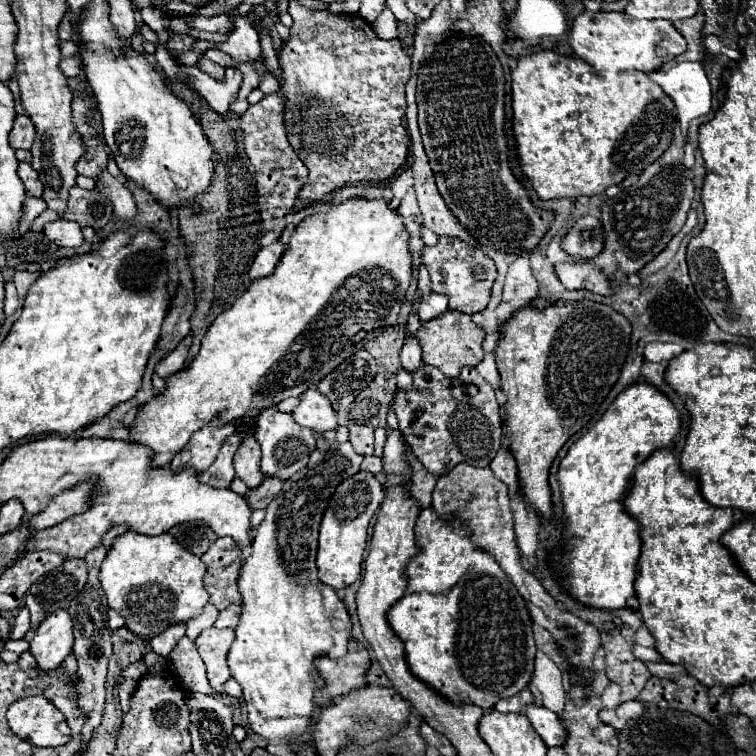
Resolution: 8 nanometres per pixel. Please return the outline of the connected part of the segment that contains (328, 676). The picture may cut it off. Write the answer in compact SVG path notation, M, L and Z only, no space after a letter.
M350 640L348 656L342 660L330 660L328 656L318 658L316 672L324 680L324 688L316 692L316 702L318 698L324 702L328 698L336 698L340 694L364 688L368 668L370 668L368 650L358 640Z

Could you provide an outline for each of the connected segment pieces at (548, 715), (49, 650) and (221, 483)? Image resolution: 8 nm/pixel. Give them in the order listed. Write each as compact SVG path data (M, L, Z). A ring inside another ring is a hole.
M536 704L528 706L528 708L524 710L524 714L528 716L532 728L538 732L538 736L544 740L544 744L546 744L548 748L562 746L562 744L566 742L568 734L566 734L566 728L562 726L558 714L546 710L544 706L536 706Z
M66 610L52 612L38 628L30 642L30 652L38 662L38 668L50 672L62 664L74 646L72 618Z
M232 434L232 436L228 436L228 440L224 440L224 444L216 456L216 462L212 462L208 470L198 474L198 480L202 484L208 484L212 488L230 488L230 482L234 480L232 458L240 446L240 440L242 438L238 434Z

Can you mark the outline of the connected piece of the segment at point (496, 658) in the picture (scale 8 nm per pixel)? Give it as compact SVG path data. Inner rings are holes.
M432 506L424 508L416 522L416 546L418 552L408 562L408 588L388 610L388 624L404 642L410 672L448 702L476 704L482 710L490 710L498 700L524 690L532 678L536 656L532 618L524 598L504 576L496 558L472 544L470 528L462 520L438 516Z

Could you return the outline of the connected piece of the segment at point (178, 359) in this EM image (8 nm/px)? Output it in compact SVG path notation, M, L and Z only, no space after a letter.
M186 336L186 338L184 338L184 340L182 340L182 342L180 342L180 344L178 344L178 346L164 358L164 360L158 362L158 366L156 366L156 374L162 376L162 378L166 378L166 376L170 376L170 374L182 370L190 346L192 346L192 336Z

